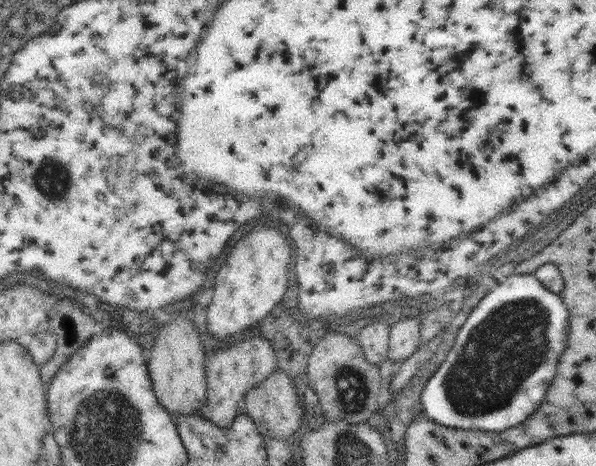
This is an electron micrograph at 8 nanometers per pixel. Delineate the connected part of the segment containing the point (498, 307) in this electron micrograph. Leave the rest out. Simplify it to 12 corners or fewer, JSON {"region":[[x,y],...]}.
{"region":[[508,275],[420,399],[446,427],[504,431],[544,401],[568,311]]}

